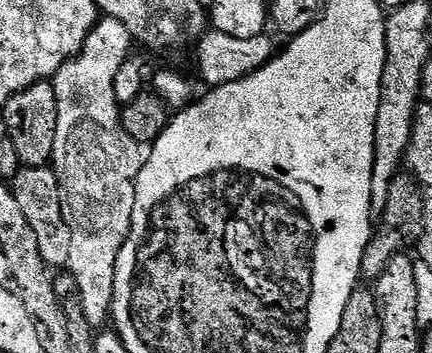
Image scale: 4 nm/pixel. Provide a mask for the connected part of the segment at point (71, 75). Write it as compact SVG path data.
M105 16L100 19L102 22L92 31L86 33L85 44L81 47L81 53L76 58L68 61L65 65L57 69L57 75L51 79L55 88L55 100L57 101L57 127L55 128L55 144L53 145L53 157L51 159L51 169L57 177L57 193L61 196L61 215L63 220L71 230L71 254L69 262L119 262L125 249L125 241L129 239L129 235L125 233L125 226L131 228L131 220L133 219L133 209L135 208L135 184L139 172L143 172L143 164L147 157L147 150L140 142L136 142L128 132L122 122L122 103L116 98L116 76L122 65L130 61L131 54L129 49L135 46L133 37L127 32L127 28L123 28L123 24L119 24L119 20Z

